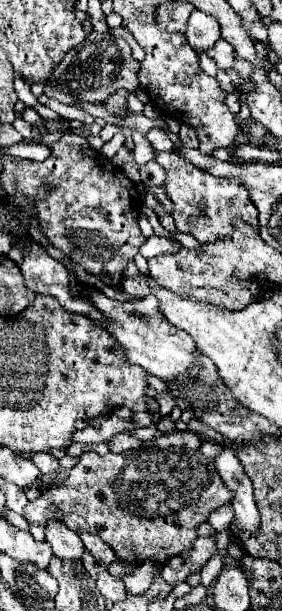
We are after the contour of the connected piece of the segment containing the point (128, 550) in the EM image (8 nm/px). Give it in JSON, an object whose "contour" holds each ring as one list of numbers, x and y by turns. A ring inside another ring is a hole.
{"contour":[[158,446,154,448,138,448,128,450,124,454,96,454,96,452,84,452,78,464,70,470,68,478,56,486,40,494,34,502,26,506,24,518,30,524,30,534,36,540,44,540,44,524,54,514,48,510,48,504,56,504,60,510,68,512,68,528,74,532,90,532,100,536,114,552,116,558,110,564,110,574,114,578,124,580,136,566,142,562,156,558,160,564,164,564,172,556,180,556,182,552,192,548,192,542,196,538,196,528,208,520,210,512,218,510,220,506,232,502,234,492,226,488,224,480,220,478,214,460,206,458,202,452,190,452,186,448,168,448,162,450]]}

